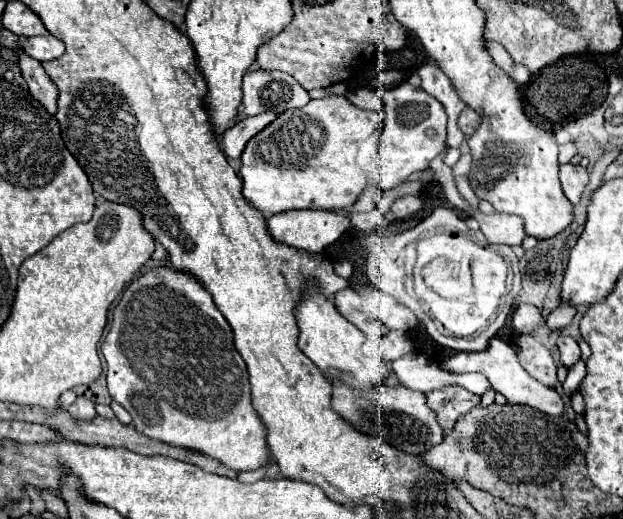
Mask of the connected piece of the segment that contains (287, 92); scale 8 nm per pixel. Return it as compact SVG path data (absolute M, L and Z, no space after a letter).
M248 71L242 89L242 111L250 117L266 111L280 115L286 109L304 107L310 101L306 89L292 75L282 71Z

